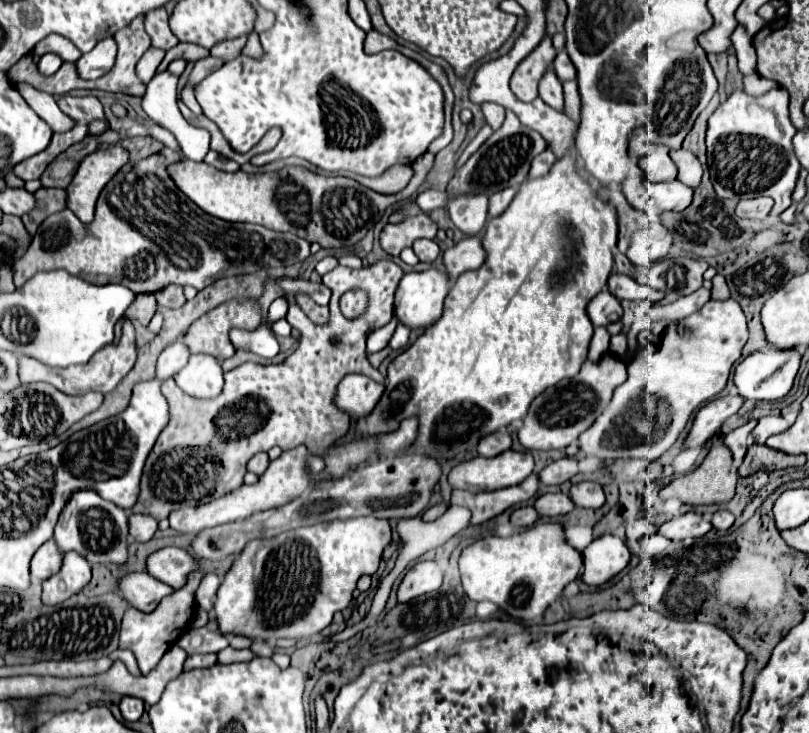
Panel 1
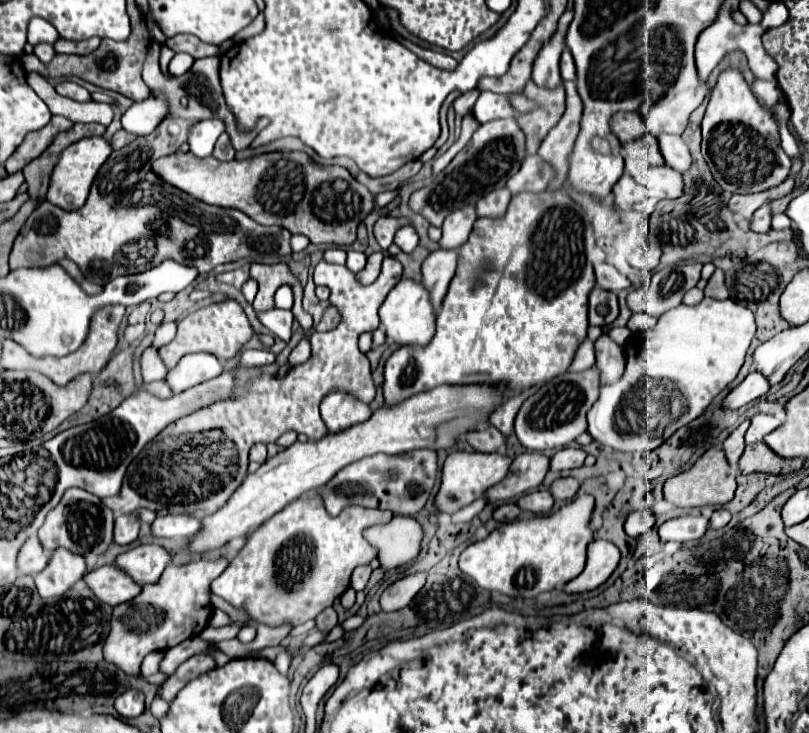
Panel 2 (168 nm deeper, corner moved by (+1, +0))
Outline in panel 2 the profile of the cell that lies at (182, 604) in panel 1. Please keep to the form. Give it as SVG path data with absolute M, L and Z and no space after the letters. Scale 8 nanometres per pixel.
M195 560L183 566L169 566L159 584L147 584L135 602L113 608L111 634L103 648L105 660L119 666L125 674L137 676L141 660L159 650L167 650L191 636L199 636L209 624L213 606L209 602L209 584L227 568L227 560Z

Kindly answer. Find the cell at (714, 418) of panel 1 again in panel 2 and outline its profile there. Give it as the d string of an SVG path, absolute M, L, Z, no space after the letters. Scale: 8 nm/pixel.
M747 374L747 378L737 386L733 388L721 402L723 410L739 410L741 406L757 400L759 396L763 396L765 392L769 390L767 386L767 380L761 376L761 374Z

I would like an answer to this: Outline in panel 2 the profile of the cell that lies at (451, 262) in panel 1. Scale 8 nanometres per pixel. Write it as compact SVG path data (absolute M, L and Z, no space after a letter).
M439 248L439 250L431 252L427 256L427 260L423 262L423 268L421 268L423 280L421 282L423 282L423 286L427 286L435 310L441 308L441 300L447 294L447 286L449 286L451 278L455 276L457 260L459 260L457 250Z

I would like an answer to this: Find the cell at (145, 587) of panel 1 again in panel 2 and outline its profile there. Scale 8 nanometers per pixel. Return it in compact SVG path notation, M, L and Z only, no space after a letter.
M101 566L89 572L83 580L93 590L93 594L97 594L97 598L111 606L131 602L143 590L143 586L129 578L129 574L123 574L119 566Z

